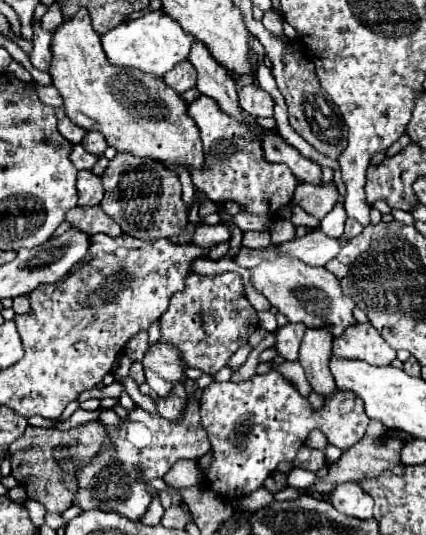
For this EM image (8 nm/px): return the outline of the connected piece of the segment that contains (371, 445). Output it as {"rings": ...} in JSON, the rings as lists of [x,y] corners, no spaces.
{"rings":[[[372,420],[372,422],[368,424],[368,430],[366,430],[364,438],[362,438],[358,444],[354,444],[352,448],[344,450],[342,456],[340,456],[340,460],[334,462],[334,464],[330,466],[328,476],[322,478],[322,480],[318,478],[316,484],[314,484],[312,488],[304,490],[304,492],[306,492],[306,494],[312,494],[312,492],[330,494],[330,492],[332,492],[336,486],[340,486],[340,484],[346,484],[346,482],[360,482],[362,478],[378,478],[378,476],[384,474],[384,472],[392,472],[392,474],[396,474],[396,476],[398,476],[398,474],[402,476],[404,470],[406,470],[406,466],[400,462],[402,446],[404,446],[404,440],[400,440],[396,434],[388,432],[386,426],[384,426],[382,422]]]}

